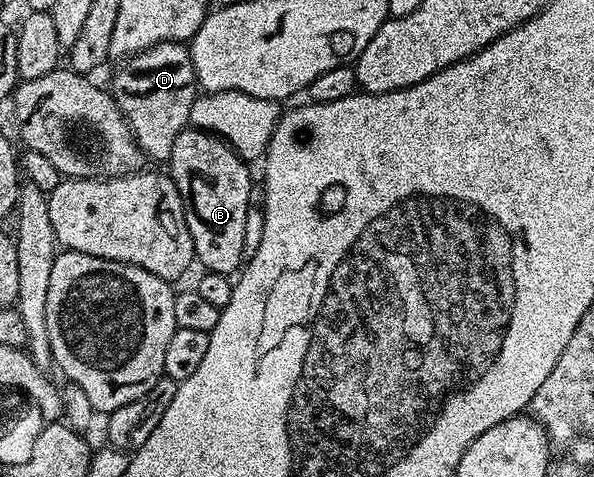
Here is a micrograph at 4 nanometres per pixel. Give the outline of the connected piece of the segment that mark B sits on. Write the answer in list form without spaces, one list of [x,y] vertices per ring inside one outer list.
[[[187,128],[183,132],[179,132],[179,136],[175,136],[175,144],[171,148],[171,156],[167,160],[167,173],[173,179],[175,188],[179,188],[179,196],[183,200],[183,208],[187,216],[187,228],[193,237],[193,252],[198,263],[202,262],[205,265],[204,269],[211,274],[228,274],[236,275],[243,266],[243,232],[247,229],[247,208],[251,204],[249,193],[253,190],[253,182],[249,179],[250,167],[245,159],[240,158],[237,153],[229,146],[229,143],[224,138],[217,137],[216,134],[211,134],[207,130],[199,130],[196,128]]]

